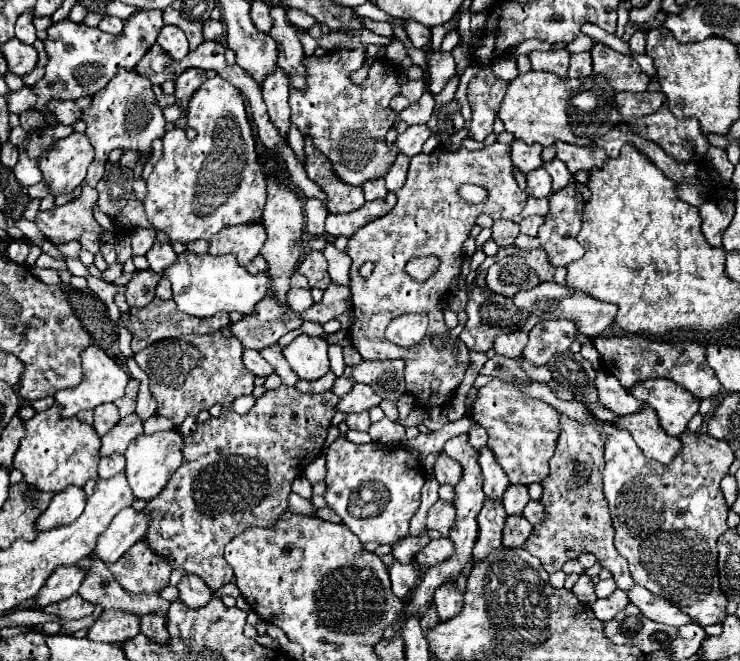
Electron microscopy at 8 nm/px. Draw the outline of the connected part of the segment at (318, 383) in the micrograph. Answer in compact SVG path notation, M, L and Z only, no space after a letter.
M329 370L329 372L327 372L325 376L321 376L319 380L309 382L309 392L327 392L327 390L331 390L333 382L335 382L335 374Z

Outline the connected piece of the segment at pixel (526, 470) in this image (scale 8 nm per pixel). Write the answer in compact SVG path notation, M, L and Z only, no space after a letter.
M491 380L483 388L479 388L471 418L487 430L489 446L511 484L527 486L531 482L541 482L549 474L547 464L555 452L559 436L559 412L555 408L551 408L543 400L525 396L515 386L511 388L511 384L507 382Z

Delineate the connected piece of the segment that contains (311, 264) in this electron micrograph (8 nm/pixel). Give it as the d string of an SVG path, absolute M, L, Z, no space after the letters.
M311 250L309 254L305 254L305 258L301 260L299 268L297 268L299 274L303 274L307 280L309 280L309 286L313 288L321 288L321 290L327 290L329 286L329 274L327 274L327 260L323 256L323 252L315 252Z

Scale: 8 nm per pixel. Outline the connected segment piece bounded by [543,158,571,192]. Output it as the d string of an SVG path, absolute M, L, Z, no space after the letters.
M559 158L547 162L543 168L545 168L545 170L551 174L551 178L553 178L553 192L559 192L563 186L569 184L571 172L567 170L567 166L565 166Z

